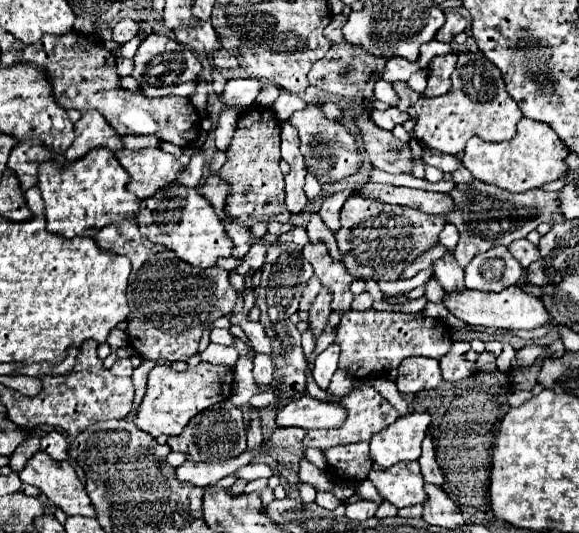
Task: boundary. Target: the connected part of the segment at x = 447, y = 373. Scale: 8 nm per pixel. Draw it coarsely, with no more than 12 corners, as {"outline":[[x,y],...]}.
{"outline":[[454,343],[440,359],[444,381],[460,381],[474,373],[476,363],[462,355],[470,343]]}

